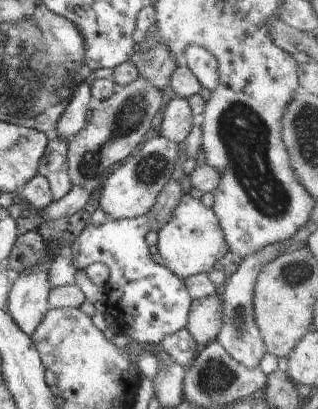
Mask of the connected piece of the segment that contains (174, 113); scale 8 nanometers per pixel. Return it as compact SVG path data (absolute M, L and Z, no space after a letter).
M176 95L164 104L163 115L156 121L159 135L174 141L183 142L192 131L193 124L197 121L185 97Z

